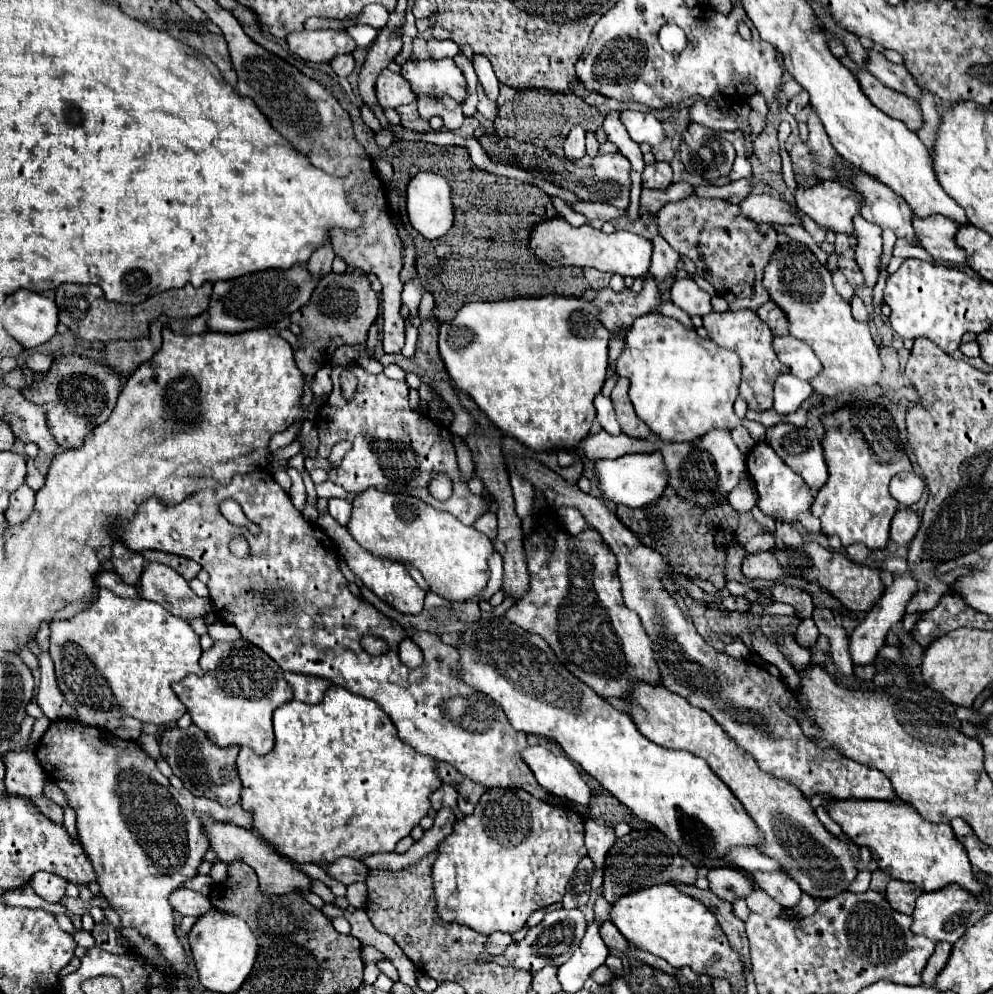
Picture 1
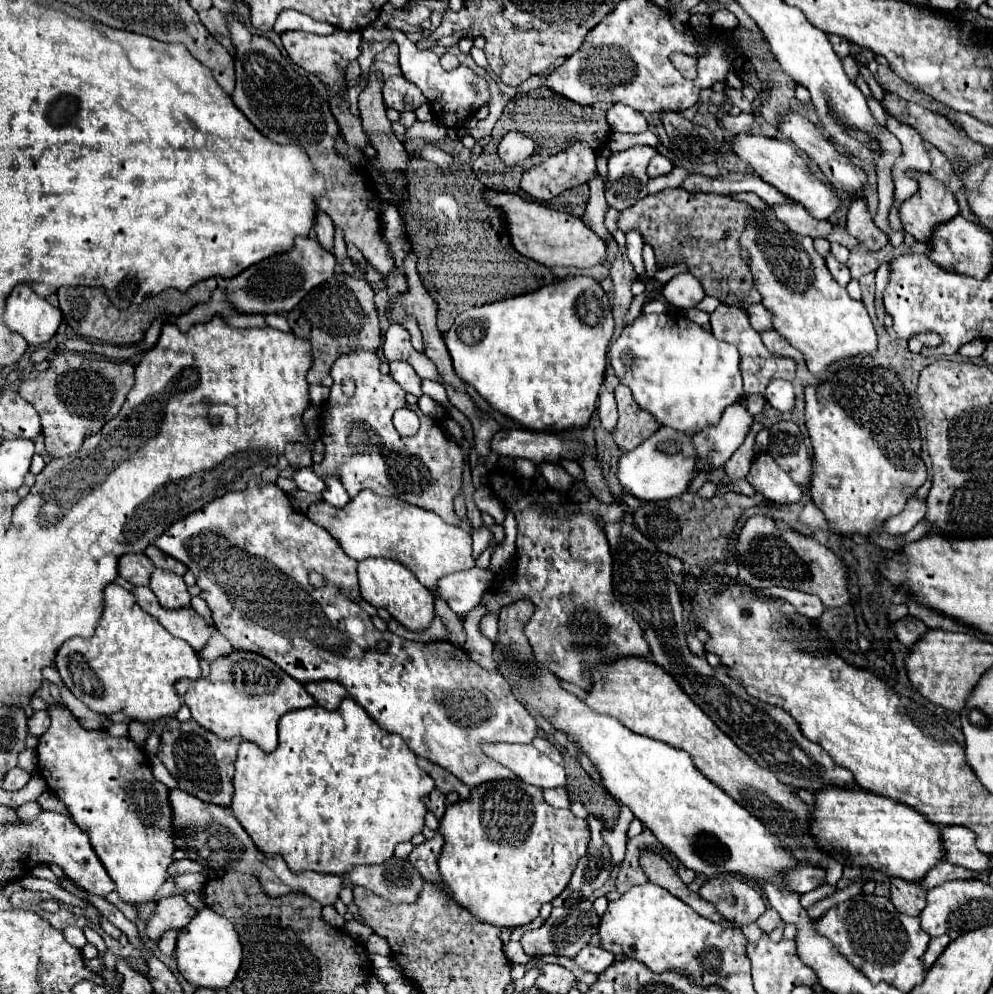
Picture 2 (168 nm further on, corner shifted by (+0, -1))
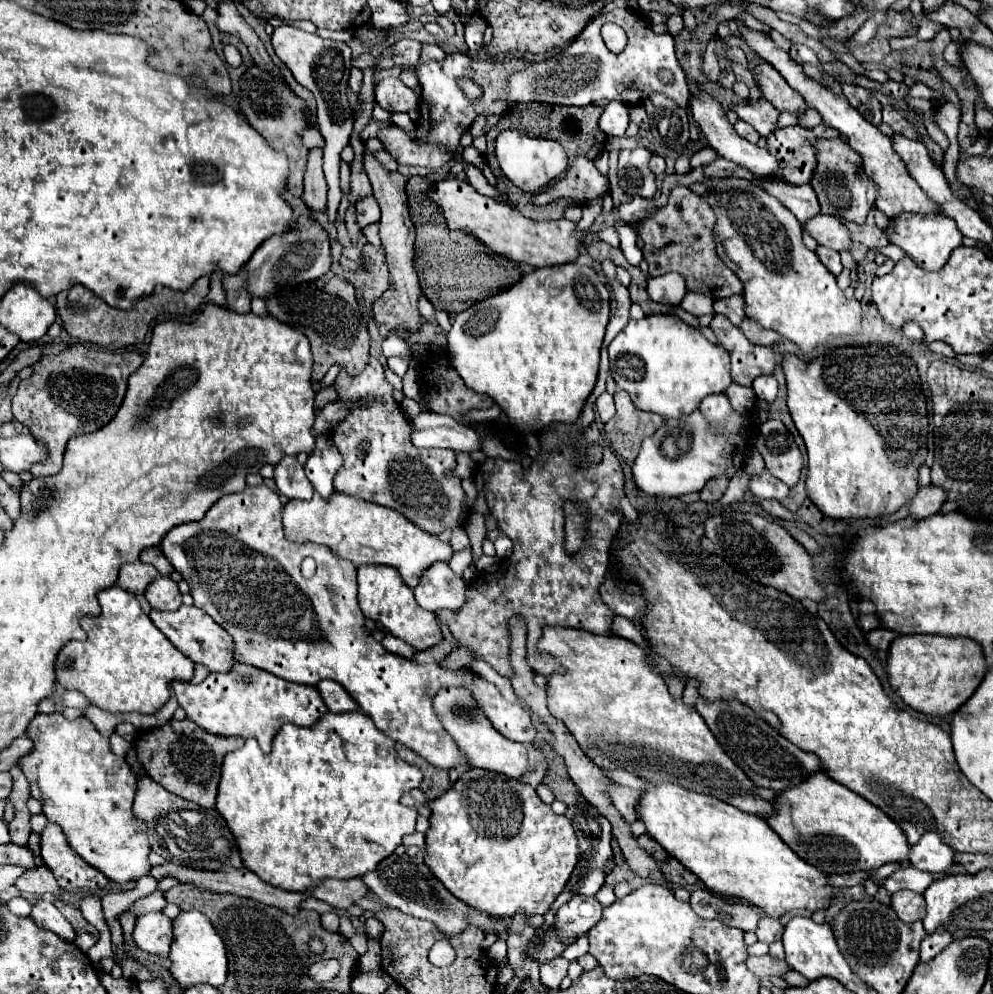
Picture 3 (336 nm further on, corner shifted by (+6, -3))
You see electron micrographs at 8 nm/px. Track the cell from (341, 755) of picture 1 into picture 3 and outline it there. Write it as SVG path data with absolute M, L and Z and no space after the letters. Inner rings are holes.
M347 711L347 713L327 713L323 715L315 725L311 727L297 727L293 723L287 723L281 727L281 731L277 733L275 741L273 741L273 751L269 755L265 755L259 749L259 743L255 739L247 739L243 749L237 749L233 753L229 753L223 759L223 769L221 769L221 781L219 781L219 793L217 793L217 805L215 809L221 813L221 817L227 821L239 853L241 853L241 861L247 869L251 869L253 873L257 873L263 881L287 889L287 891L307 891L307 889L315 889L317 885L321 885L323 879L335 877L335 879L353 879L353 877L363 877L365 873L373 871L377 867L379 861L383 861L385 857L389 857L399 845L403 835L409 835L415 831L415 819L417 819L417 809L413 807L403 807L399 803L399 797L415 787L419 787L423 775L417 767L405 763L397 751L395 751L395 741L389 739L385 733L381 733L375 723L371 721L369 715L361 713L361 711Z

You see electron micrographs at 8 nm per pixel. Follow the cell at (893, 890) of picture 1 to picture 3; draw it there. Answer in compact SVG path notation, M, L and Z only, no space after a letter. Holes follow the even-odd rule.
M897 891L891 897L891 907L905 923L921 921L925 917L925 899L915 891Z

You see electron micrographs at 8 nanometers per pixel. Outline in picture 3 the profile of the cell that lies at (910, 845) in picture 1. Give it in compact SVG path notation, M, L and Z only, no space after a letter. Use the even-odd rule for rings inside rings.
M823 771L809 775L803 783L783 789L775 801L773 815L765 817L771 829L807 863L827 875L871 871L885 863L907 863L909 845L905 833L879 807L827 777Z

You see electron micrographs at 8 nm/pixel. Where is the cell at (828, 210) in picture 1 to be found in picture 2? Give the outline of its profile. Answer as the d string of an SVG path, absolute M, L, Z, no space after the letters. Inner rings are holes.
M743 133L743 135L733 137L733 151L747 165L751 165L763 181L767 181L769 185L777 187L791 201L803 205L813 217L817 217L817 219L829 219L841 207L841 199L821 179L817 179L809 171L803 155L791 143L779 141L779 139L769 139L769 137L763 137L763 135Z

